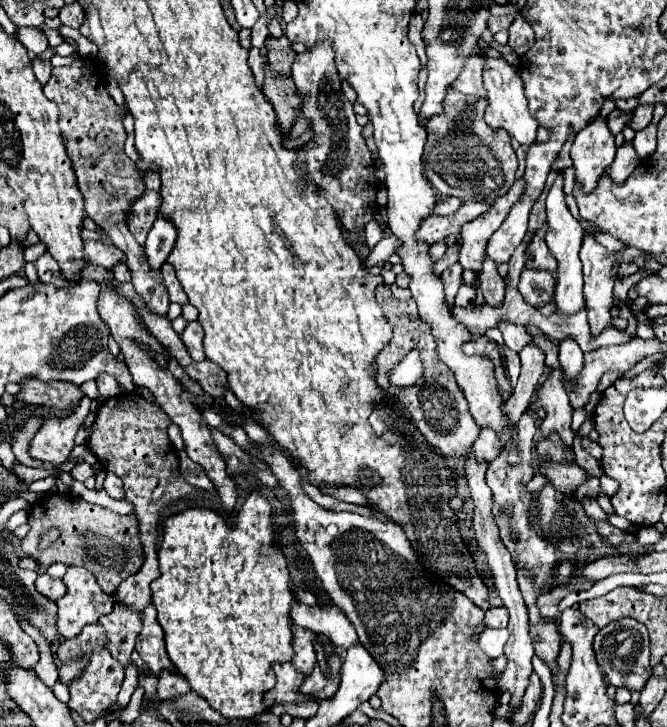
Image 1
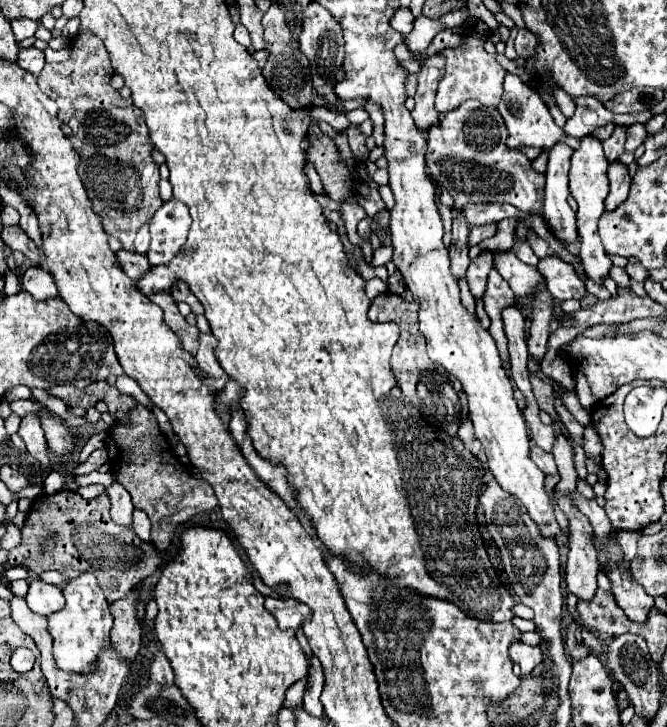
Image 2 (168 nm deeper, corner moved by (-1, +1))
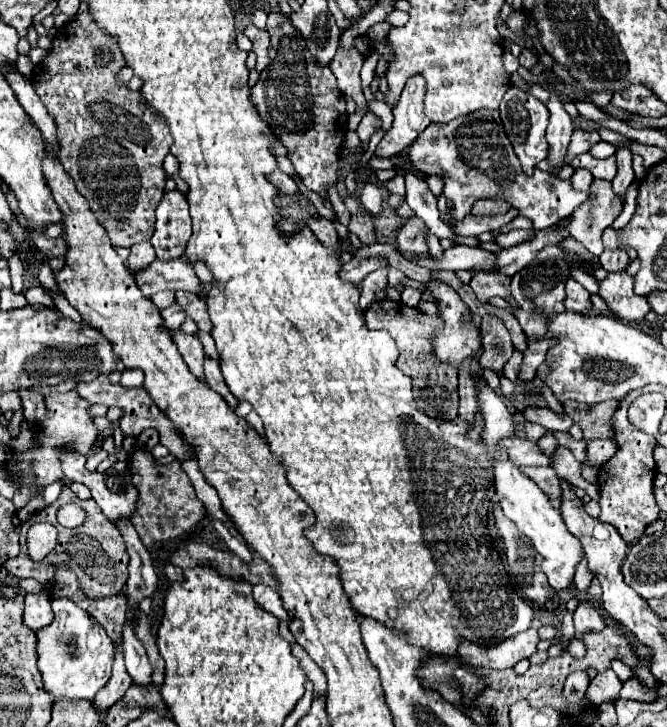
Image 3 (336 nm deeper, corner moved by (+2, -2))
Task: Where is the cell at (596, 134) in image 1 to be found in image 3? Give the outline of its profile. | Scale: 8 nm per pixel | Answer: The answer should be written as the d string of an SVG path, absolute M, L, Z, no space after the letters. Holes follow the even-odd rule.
M577 168L575 172L573 172L573 176L571 176L571 186L573 186L573 190L579 190L579 192L585 192L585 194L591 194L591 184L593 184L593 174L589 172L589 170L585 170L585 168Z

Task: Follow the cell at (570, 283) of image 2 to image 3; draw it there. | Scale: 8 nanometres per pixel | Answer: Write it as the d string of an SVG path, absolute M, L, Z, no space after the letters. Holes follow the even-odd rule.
M573 278L567 280L567 286L565 286L565 308L567 310L575 310L575 312L589 312L591 310L591 302L589 302L589 292L579 284L575 282Z

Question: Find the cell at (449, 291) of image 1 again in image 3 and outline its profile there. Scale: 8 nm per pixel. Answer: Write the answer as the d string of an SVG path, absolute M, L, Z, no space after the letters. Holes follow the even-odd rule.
M475 110L447 124L429 124L411 144L409 160L423 174L439 176L445 182L443 194L453 202L449 218L457 222L471 212L475 200L499 198L507 200L521 216L529 218L535 230L543 230L555 226L561 218L571 216L573 210L587 200L583 192L575 192L571 188L569 180L555 178L539 168L527 176L515 158L511 142L505 136L495 110ZM547 184L555 186L549 188Z

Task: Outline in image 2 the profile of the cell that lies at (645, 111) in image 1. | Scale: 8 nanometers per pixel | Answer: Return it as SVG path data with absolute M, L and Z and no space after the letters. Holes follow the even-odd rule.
M640 123L630 125L630 127L626 129L626 145L624 145L626 153L634 153L636 147L642 145L644 137L646 137L646 129L644 129L644 125L640 125Z

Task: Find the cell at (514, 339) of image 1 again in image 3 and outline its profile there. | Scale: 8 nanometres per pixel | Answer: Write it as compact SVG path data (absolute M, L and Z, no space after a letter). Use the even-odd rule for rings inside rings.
M557 446L551 456L553 456L553 464L551 464L551 466L555 468L555 472L557 472L559 478L563 478L563 480L567 480L569 484L579 486L579 488L585 486L585 480L579 476L579 472L581 472L581 462L577 462L577 460L573 458L573 454L569 452L569 448Z

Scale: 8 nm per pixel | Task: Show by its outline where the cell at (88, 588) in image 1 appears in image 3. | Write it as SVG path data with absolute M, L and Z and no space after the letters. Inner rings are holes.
M55 598L53 614L55 614L55 620L37 632L37 654L39 654L39 670L43 674L43 686L47 692L51 692L55 696L55 700L59 700L59 698L91 700L107 684L107 680L111 676L111 666L113 666L111 638L107 636L103 626L99 626L85 610L81 610L69 598Z

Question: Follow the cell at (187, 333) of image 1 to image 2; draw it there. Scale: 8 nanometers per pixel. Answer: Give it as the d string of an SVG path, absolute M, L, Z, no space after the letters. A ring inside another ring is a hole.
M200 335L200 349L196 355L198 369L202 369L206 375L214 379L226 379L228 375L224 373L224 369L220 367L220 363L214 357L214 347L216 347L214 335Z

